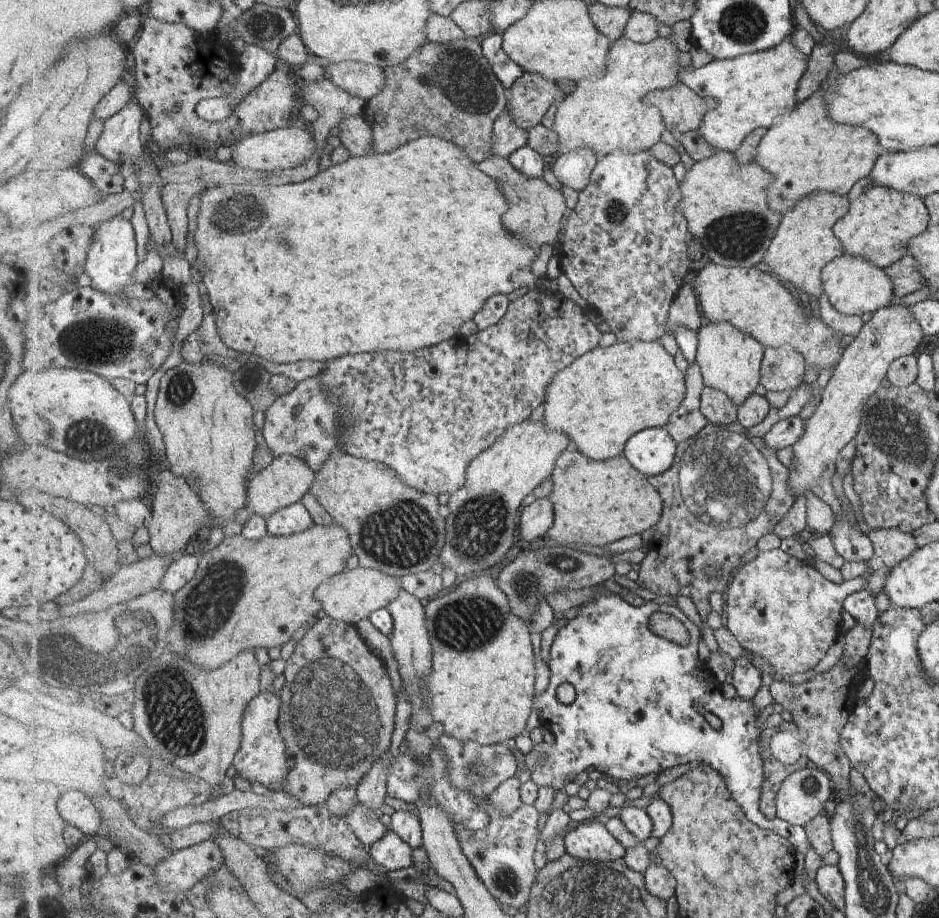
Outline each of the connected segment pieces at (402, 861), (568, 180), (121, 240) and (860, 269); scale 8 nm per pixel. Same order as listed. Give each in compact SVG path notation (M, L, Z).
M393 829L371 846L371 858L385 870L403 870L413 866L414 848L405 842Z
M583 147L563 153L551 169L559 184L564 184L577 192L585 190L600 157L592 148Z
M115 215L108 221L103 221L96 230L96 236L92 242L92 248L86 262L87 275L91 277L91 285L113 298L121 301L129 300L123 294L123 286L133 284L130 278L131 272L137 266L137 240L135 240L135 228L123 215Z
M844 253L837 257L824 268L822 279L826 296L832 306L843 314L863 316L865 312L875 313L894 301L892 279L884 273L884 269L859 255Z

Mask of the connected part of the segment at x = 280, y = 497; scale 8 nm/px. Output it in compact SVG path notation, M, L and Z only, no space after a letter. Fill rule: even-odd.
M294 454L275 456L274 461L251 478L248 485L249 512L255 512L267 518L279 509L302 500L316 481L316 471L305 459Z

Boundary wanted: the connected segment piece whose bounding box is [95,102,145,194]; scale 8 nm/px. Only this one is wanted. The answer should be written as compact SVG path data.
M129 102L104 122L103 132L95 147L100 155L118 164L119 171L123 171L125 177L123 188L129 194L141 186L136 177L136 162L145 154L139 136L143 116L141 104Z

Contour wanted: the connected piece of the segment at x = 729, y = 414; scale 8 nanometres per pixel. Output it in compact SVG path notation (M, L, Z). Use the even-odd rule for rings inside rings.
M706 386L702 392L701 408L709 422L714 425L737 425L738 406L722 390Z

